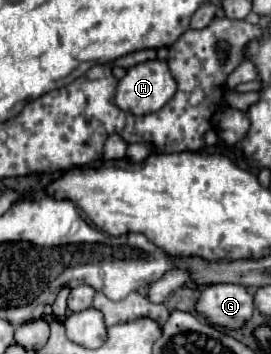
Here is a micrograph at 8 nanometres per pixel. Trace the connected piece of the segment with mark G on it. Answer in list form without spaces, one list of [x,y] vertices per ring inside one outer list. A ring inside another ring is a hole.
[[[209,285],[201,291],[195,311],[217,329],[241,329],[253,315],[253,295],[241,285]]]

